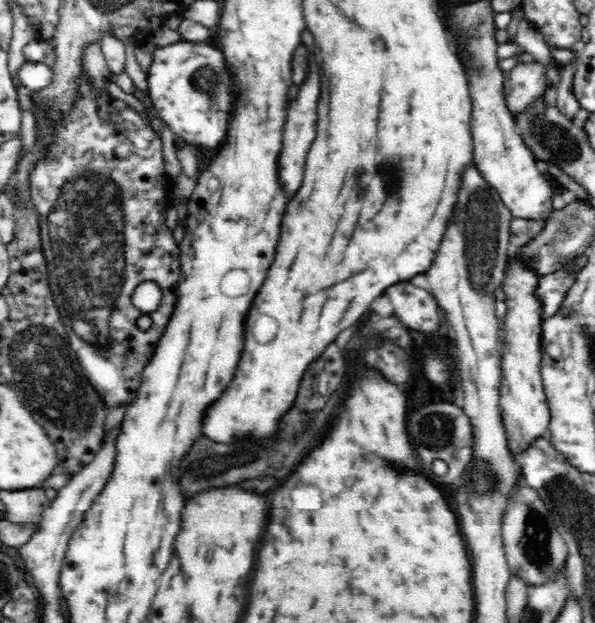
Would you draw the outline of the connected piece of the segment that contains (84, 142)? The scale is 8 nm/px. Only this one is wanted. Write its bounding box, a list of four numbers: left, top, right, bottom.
[30,78,182,410]

